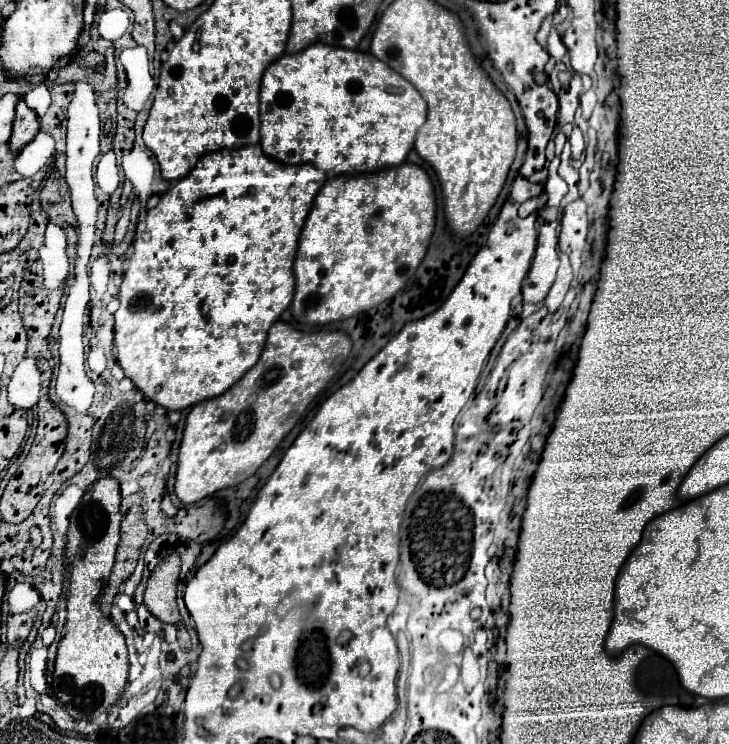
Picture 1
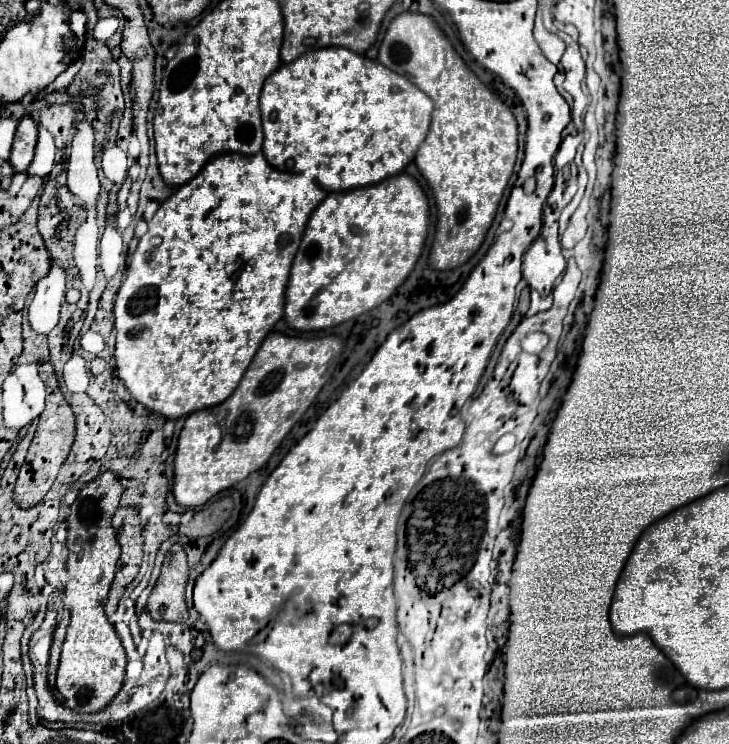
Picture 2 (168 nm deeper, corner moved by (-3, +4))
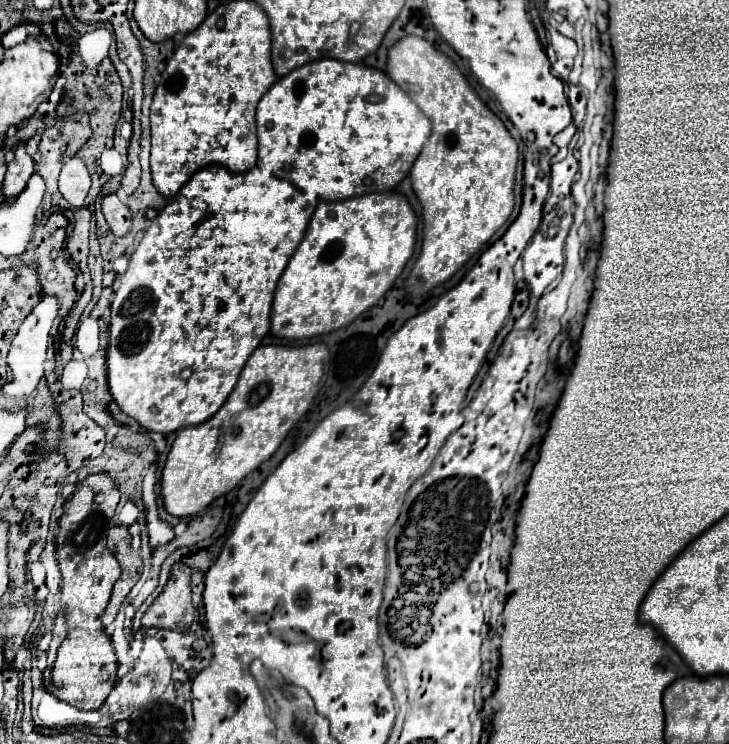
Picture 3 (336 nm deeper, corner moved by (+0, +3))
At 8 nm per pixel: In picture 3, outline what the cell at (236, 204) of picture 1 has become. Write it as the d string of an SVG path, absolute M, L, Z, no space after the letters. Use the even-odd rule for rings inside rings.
M207 166L207 168L199 170L197 174L193 174L193 178L165 206L165 210L159 212L159 216L151 222L149 230L145 230L143 240L139 242L135 254L131 256L127 272L123 276L119 276L119 288L115 290L115 296L111 302L111 322L109 322L111 338L109 338L109 350L107 350L107 382L109 382L109 392L111 392L113 400L117 402L117 406L121 408L121 412L135 418L143 428L147 428L151 432L169 434L169 432L177 432L181 428L197 426L197 424L209 420L223 406L223 402L231 394L245 362L249 360L253 350L261 344L263 336L269 332L271 300L273 300L277 280L283 274L289 258L297 250L301 238L305 236L309 218L313 216L313 210L321 201L327 200L319 200L319 196L305 194L303 190L297 190L291 182L287 182L285 179L263 176L257 166L243 174L233 174L223 166ZM145 322L151 322L151 324L145 326ZM151 346L153 346L153 350L151 350ZM151 366L157 366L157 376L151 374Z

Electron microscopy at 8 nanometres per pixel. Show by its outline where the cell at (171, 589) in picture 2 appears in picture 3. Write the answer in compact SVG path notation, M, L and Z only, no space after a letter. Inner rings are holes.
M177 564L165 590L145 612L143 628L165 628L185 632L195 620L195 608L191 602L191 568Z

